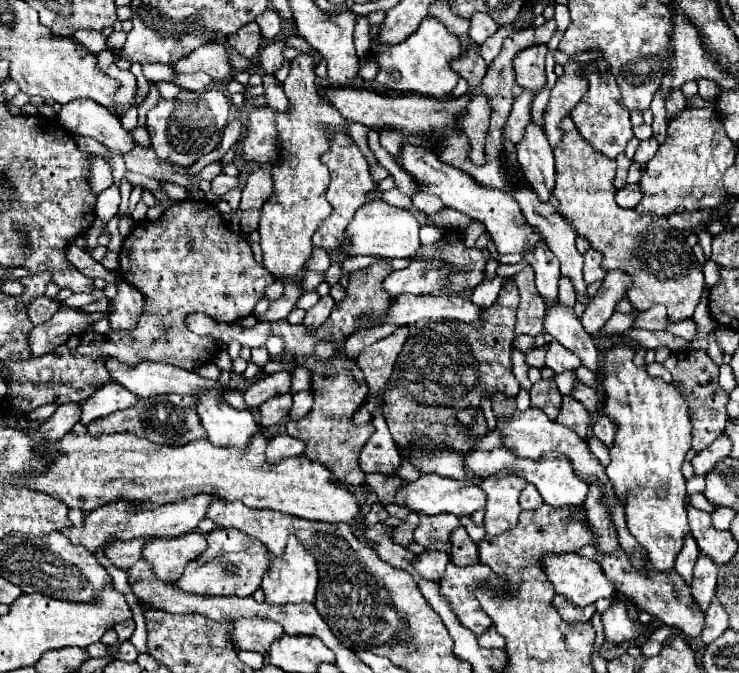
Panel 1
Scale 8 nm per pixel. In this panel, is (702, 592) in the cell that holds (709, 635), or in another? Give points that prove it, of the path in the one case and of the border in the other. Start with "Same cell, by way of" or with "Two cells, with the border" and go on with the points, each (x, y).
Two cells, with the border (702, 615), (706, 614), (707, 609), (711, 606), (711, 601), (715, 597)

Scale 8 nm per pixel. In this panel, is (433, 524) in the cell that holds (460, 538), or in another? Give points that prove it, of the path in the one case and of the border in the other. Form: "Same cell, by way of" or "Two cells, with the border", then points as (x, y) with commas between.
Two cells, with the border (449, 553), (452, 549), (452, 543), (450, 540), (451, 535), (453, 534), (453, 531), (455, 531), (456, 528), (462, 527)

